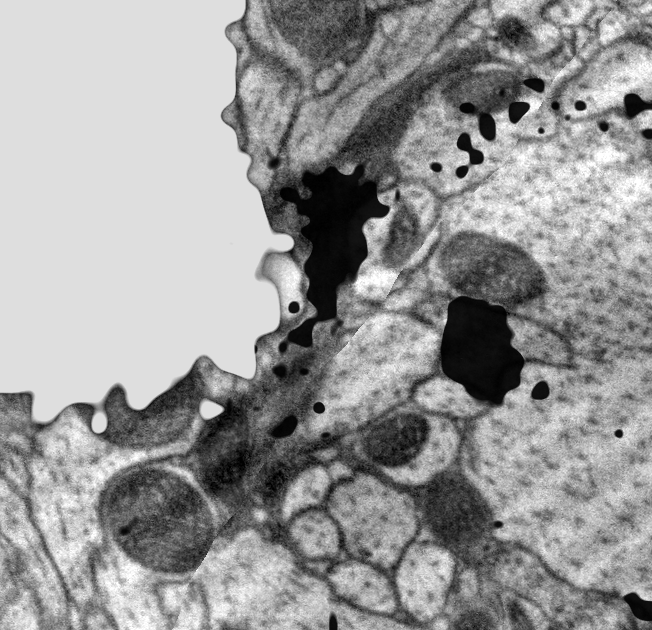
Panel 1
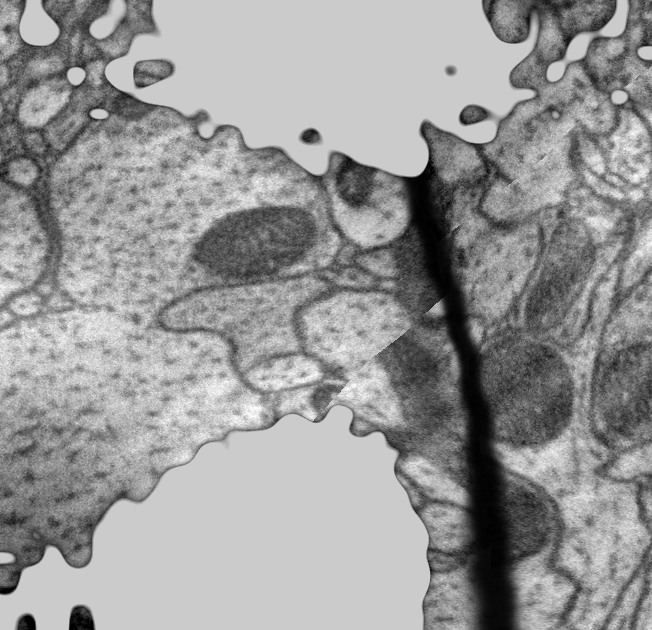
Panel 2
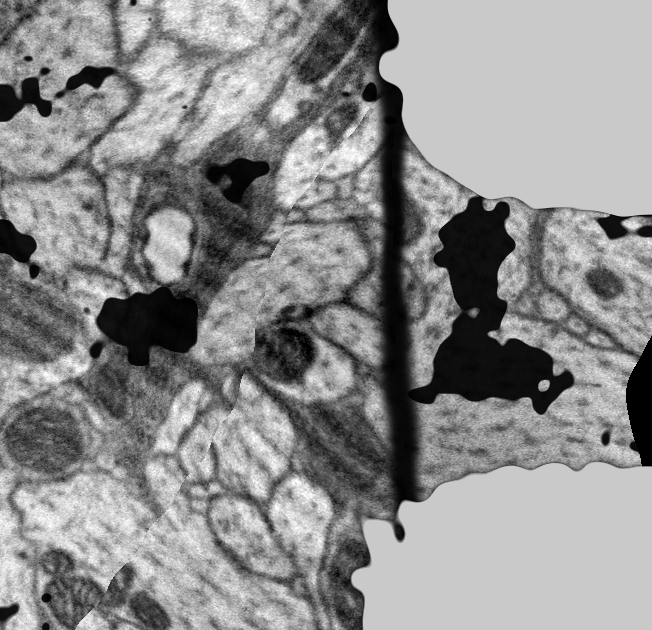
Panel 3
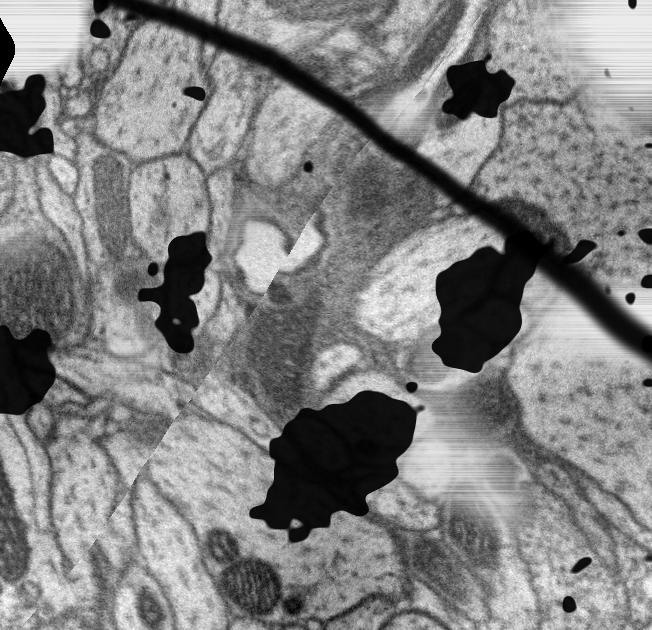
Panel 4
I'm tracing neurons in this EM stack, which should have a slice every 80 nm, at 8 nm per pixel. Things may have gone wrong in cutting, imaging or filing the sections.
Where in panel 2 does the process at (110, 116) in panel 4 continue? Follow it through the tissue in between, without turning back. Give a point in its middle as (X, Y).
(533, 109)

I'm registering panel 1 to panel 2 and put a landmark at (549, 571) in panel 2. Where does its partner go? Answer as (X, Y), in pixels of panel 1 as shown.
(115, 563)

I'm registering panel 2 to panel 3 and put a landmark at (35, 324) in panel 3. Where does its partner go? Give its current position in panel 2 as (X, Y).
(507, 392)

